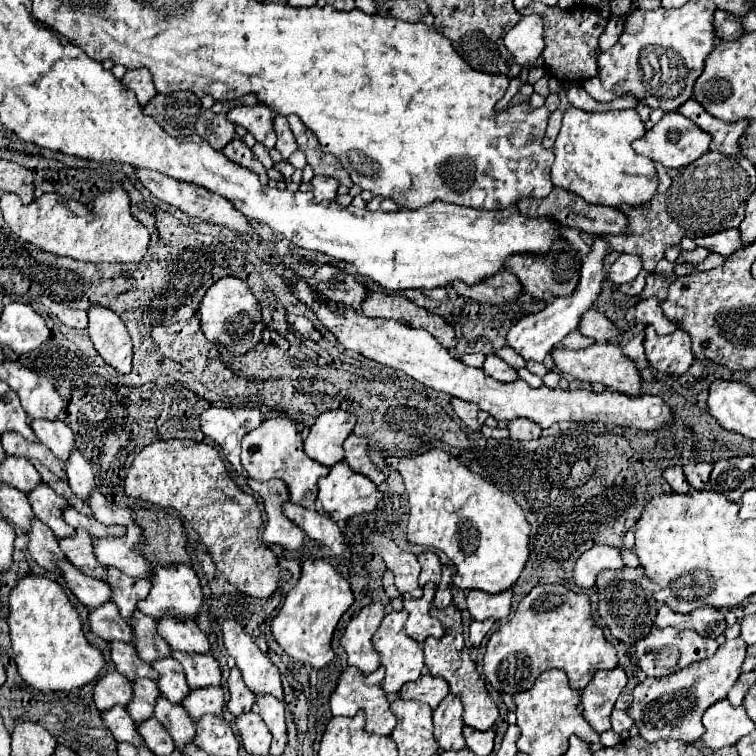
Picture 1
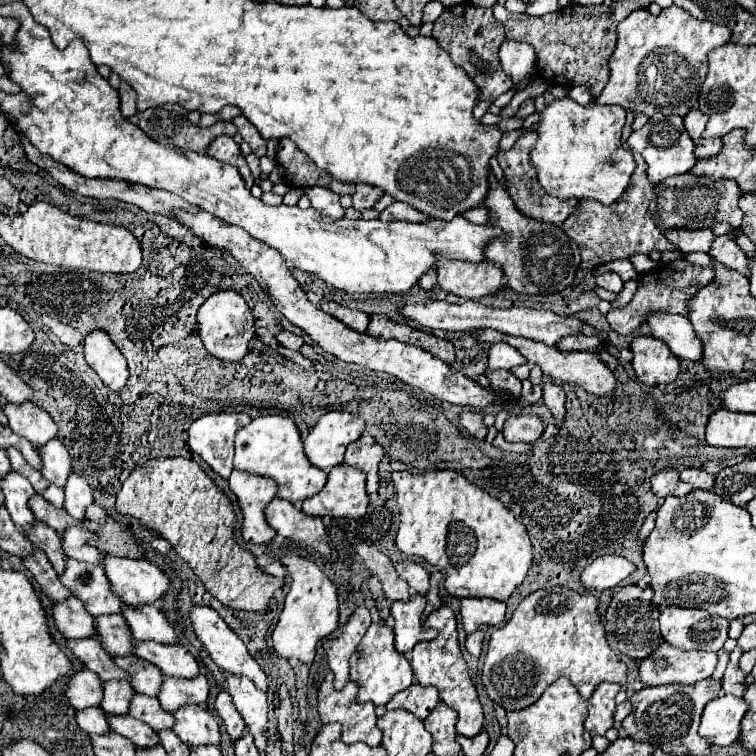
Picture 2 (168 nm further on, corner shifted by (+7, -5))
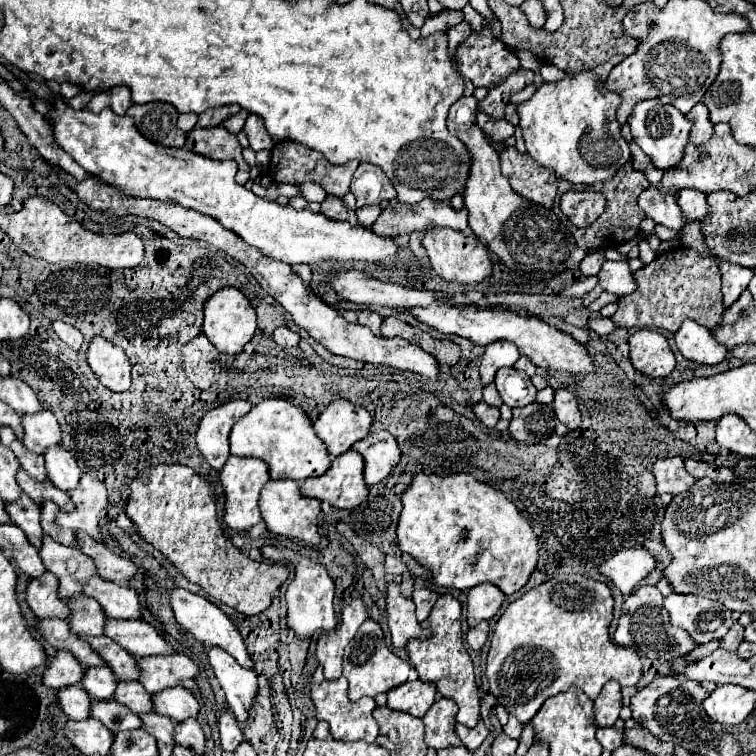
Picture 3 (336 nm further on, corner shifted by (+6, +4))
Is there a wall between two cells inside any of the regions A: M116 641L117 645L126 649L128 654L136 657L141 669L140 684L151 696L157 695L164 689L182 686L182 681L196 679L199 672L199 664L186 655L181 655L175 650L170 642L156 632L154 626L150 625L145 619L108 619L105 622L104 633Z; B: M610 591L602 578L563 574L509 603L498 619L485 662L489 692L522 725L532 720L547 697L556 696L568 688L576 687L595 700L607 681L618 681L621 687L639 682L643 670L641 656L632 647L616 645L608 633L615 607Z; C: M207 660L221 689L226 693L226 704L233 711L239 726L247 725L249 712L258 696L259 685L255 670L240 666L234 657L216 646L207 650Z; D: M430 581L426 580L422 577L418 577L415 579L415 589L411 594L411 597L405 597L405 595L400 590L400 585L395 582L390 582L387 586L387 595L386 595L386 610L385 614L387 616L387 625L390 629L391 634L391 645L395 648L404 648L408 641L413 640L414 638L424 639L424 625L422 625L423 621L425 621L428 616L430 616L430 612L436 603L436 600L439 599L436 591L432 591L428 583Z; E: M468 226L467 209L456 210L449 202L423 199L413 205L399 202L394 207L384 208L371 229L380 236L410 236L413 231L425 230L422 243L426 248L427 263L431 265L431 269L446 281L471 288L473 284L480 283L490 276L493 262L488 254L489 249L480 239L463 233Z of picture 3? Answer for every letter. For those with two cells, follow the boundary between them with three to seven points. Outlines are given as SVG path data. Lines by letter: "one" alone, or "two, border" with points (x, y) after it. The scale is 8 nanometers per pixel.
A: two, border (177, 652), (157, 654), (137, 658)
B: one
C: one
D: two, border (411, 597), (415, 605), (416, 618), (421, 623)
E: two, border (424, 229), (430, 226), (448, 226), (462, 232)

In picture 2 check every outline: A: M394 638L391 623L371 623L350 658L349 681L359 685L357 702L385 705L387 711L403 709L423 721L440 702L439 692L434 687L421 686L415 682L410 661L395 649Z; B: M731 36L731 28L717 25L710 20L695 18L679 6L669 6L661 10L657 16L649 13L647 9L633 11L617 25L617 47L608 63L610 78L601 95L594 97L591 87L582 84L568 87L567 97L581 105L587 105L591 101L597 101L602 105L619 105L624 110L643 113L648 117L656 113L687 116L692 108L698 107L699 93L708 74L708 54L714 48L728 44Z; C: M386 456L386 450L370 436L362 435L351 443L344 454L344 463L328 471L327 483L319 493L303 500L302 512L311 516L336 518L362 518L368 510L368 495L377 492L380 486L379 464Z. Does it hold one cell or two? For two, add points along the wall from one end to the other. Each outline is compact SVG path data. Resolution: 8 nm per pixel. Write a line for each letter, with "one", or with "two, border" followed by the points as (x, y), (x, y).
A: two, border (414, 681), (409, 687), (399, 691), (386, 705)
B: one
C: two, border (343, 463), (357, 467), (365, 475), (365, 491), (368, 494)

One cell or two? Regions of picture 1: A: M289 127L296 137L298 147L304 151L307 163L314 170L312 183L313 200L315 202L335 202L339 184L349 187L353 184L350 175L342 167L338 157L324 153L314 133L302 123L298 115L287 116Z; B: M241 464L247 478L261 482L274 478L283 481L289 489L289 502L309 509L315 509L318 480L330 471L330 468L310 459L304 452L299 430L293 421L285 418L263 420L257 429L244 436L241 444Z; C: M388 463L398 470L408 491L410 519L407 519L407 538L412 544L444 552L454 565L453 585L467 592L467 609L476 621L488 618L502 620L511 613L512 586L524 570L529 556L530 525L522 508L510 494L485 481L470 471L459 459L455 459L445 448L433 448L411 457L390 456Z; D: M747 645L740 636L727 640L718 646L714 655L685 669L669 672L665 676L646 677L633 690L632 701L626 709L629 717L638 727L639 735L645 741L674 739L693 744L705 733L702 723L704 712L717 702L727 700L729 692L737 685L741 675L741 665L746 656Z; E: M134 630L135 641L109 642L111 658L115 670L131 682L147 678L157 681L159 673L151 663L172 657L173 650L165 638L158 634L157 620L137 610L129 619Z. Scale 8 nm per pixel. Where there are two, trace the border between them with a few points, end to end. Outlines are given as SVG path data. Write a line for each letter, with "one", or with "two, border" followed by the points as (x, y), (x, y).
A: two, border (315, 175), (332, 176), (339, 183)
B: one
C: two, border (510, 588), (508, 587), (498, 592), (487, 592), (478, 589), (468, 589), (466, 591)
D: one
E: two, border (134, 644), (133, 647), (136, 652), (150, 664)

